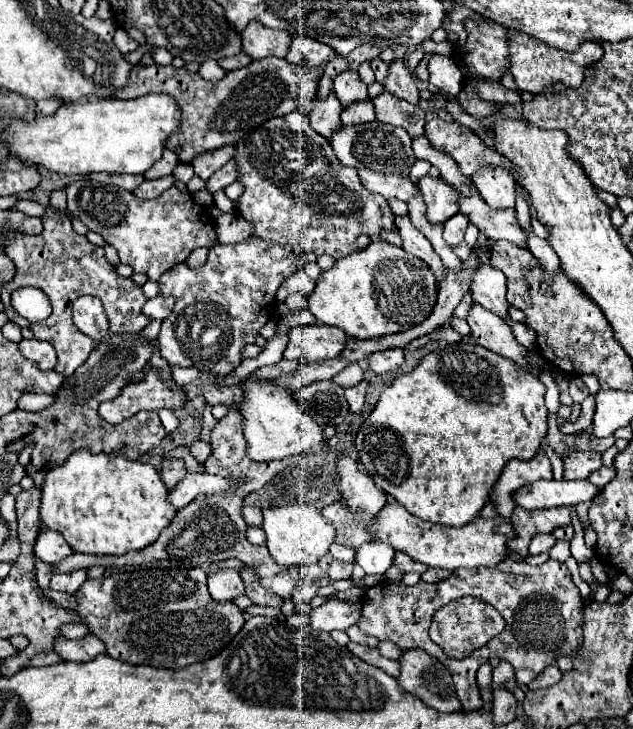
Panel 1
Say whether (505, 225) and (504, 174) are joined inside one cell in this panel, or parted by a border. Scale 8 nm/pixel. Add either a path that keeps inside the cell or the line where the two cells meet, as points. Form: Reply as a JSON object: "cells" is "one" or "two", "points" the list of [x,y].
{"cells":"two","points":[[473,184],[474,187],[476,187],[476,189],[480,192],[480,195],[484,198],[484,201],[486,201],[486,203],[492,209],[514,209]]}

